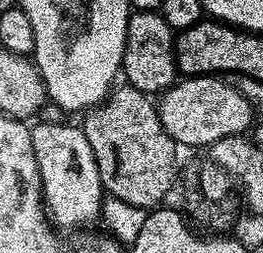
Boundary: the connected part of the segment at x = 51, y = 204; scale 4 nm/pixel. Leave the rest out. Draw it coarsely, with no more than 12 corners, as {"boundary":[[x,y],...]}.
{"boundary":[[81,126],[30,127],[53,226],[97,224],[104,192]]}

